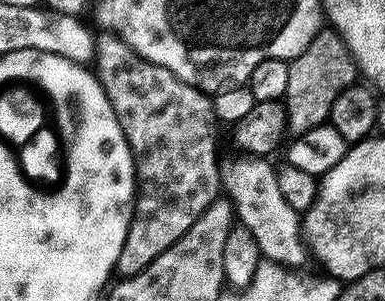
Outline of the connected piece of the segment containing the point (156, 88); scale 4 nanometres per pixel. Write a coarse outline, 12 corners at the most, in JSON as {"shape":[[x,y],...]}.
{"shape":[[117,35],[97,80],[133,150],[122,280],[222,194],[212,98]]}

